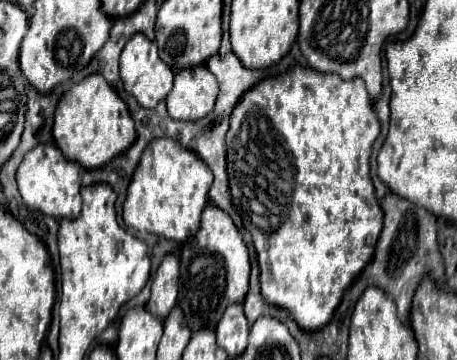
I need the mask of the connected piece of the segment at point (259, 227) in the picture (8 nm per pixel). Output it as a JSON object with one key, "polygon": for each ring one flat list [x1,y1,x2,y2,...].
{"polygon":[[293,66,281,76,271,76,259,82,255,90,249,90,241,98,239,106,231,114,231,128,227,132,227,174,229,174,233,206,239,212,243,226,253,234,253,244,257,250,259,266,261,266,261,294,267,302,289,310,303,332,321,330,331,320,333,312,341,304,341,298,347,286,355,282,355,278,365,270,365,266,373,258,375,244,383,230,383,210,379,206,379,200,375,196,375,190,369,178,369,156,371,156,371,146,375,138,379,136,379,132,381,132,381,124,363,82,359,82,357,78,343,80,337,74,319,74,317,70,303,68,303,66]]}

